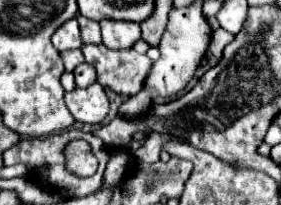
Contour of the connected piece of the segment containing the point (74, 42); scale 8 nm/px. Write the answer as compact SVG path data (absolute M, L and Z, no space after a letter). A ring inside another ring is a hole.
M76 19L66 21L66 23L52 35L52 45L54 45L58 51L80 49L80 47L82 47L82 39L80 39L78 21L76 21Z

